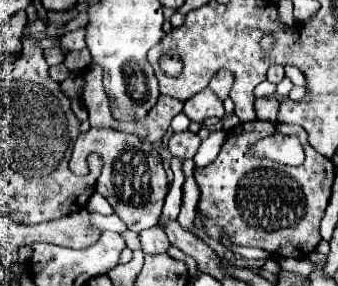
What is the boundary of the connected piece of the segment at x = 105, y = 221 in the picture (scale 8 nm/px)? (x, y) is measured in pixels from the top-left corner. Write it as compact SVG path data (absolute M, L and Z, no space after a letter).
M90 212L90 224L94 224L94 226L96 226L98 230L102 230L102 232L106 232L106 230L114 230L114 232L118 232L118 234L126 232L126 224L124 224L122 220L118 220L116 214L112 214L112 216L102 216L102 214L98 214L98 212Z

